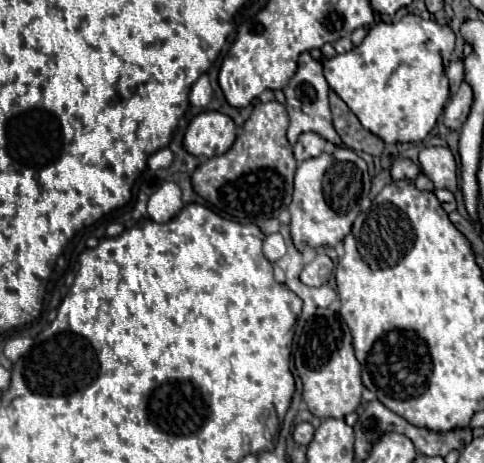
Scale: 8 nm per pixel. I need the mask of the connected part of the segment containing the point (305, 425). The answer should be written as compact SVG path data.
M301 422L295 426L293 430L293 438L297 444L303 444L307 446L311 440L313 440L313 434L315 434L315 428L309 424L309 422Z

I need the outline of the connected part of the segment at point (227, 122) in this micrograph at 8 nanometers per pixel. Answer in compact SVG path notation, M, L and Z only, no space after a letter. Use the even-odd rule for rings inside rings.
M201 112L185 132L183 146L193 156L225 154L237 136L235 122L221 112Z

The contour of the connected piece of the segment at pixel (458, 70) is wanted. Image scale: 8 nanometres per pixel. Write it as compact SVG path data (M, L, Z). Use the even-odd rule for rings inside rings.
M453 60L449 70L447 70L447 78L449 78L449 86L451 86L451 94L455 94L459 90L459 84L463 82L463 62Z

